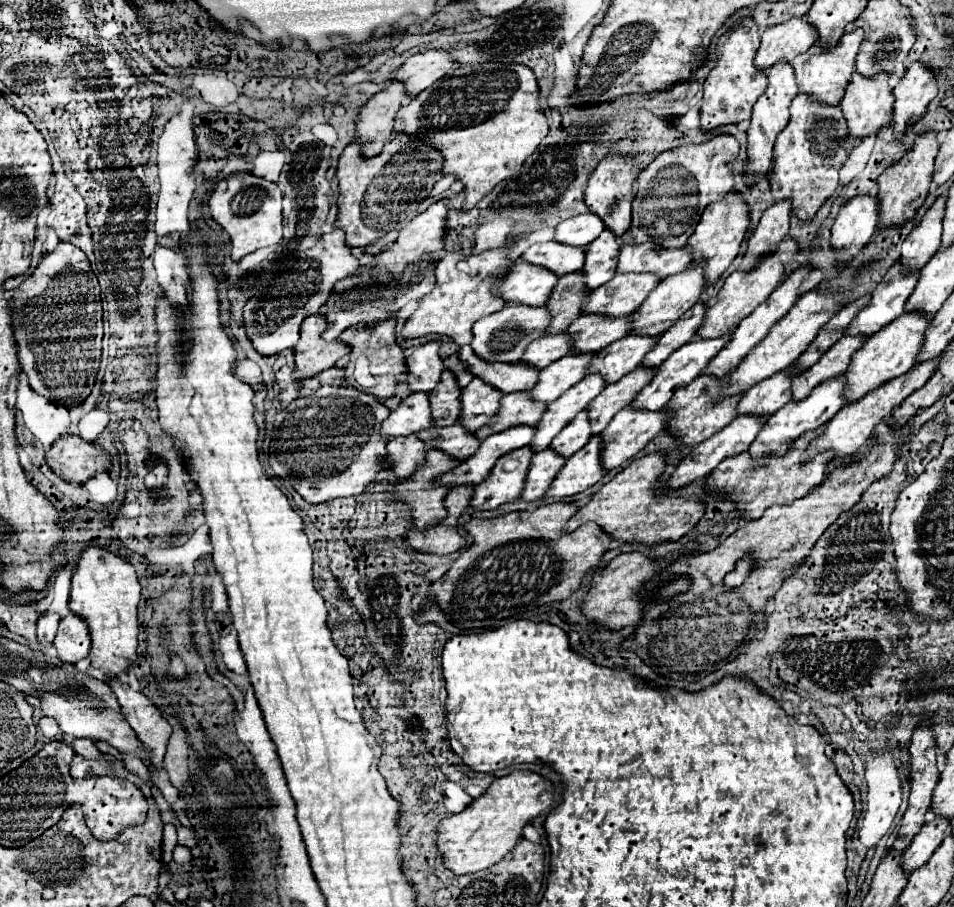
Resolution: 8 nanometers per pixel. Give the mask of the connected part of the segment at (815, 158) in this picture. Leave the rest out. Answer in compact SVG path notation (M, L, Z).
M799 93L791 103L789 125L779 133L773 149L773 169L769 173L769 183L775 201L789 199L791 211L803 221L817 215L821 205L837 189L837 175L843 167L847 153L843 149L847 137L847 125L839 107L815 103L803 93Z

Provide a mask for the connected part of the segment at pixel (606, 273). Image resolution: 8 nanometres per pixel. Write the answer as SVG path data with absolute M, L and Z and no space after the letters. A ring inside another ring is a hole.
M605 229L591 245L587 245L585 263L583 263L583 273L585 273L583 281L587 291L597 289L615 275L619 247L621 241L609 229Z

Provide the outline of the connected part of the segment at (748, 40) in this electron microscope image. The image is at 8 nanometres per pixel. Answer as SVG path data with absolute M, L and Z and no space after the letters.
M749 19L743 21L741 27L735 27L733 31L729 31L719 39L717 63L705 81L705 93L699 107L699 113L701 113L699 127L703 133L709 133L723 125L737 125L751 117L755 101L767 89L767 75L753 65L755 53L759 49L759 41L761 41L759 29Z

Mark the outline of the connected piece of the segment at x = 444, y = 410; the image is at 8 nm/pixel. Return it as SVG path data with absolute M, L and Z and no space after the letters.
M443 371L443 377L439 385L429 393L431 401L431 421L435 427L447 427L453 425L461 411L459 401L461 389L457 387L457 381L451 371Z

